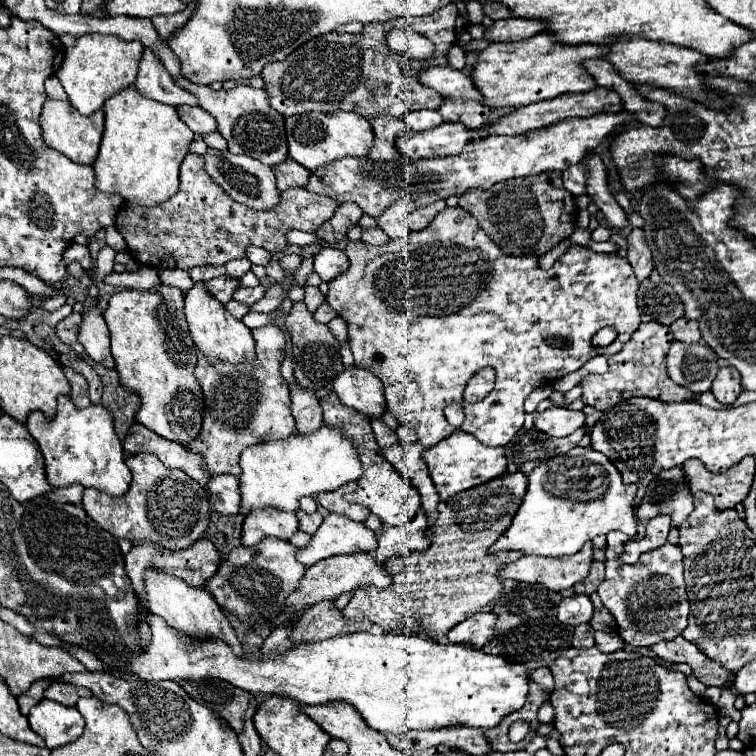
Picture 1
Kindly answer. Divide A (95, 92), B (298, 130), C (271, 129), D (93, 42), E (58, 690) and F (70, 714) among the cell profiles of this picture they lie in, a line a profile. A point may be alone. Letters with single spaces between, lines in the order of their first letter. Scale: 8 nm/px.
A D
B
C
E
F

